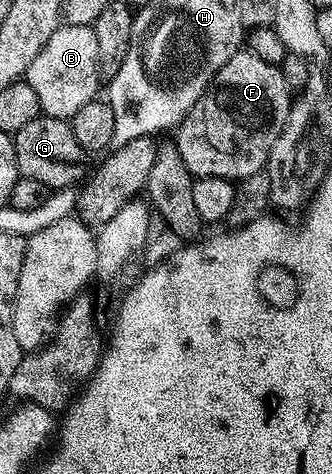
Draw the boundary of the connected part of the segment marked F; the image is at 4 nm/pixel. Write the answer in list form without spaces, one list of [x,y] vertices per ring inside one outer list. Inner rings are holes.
[[[250,51],[233,54],[229,63],[217,71],[201,100],[183,116],[177,126],[179,134],[173,137],[173,143],[179,149],[181,159],[192,178],[220,177],[238,183],[249,175],[264,172],[271,148],[275,146],[276,139],[289,119],[292,100],[293,91],[285,83],[285,75],[280,66],[265,63],[265,59],[257,59],[257,55]]]

